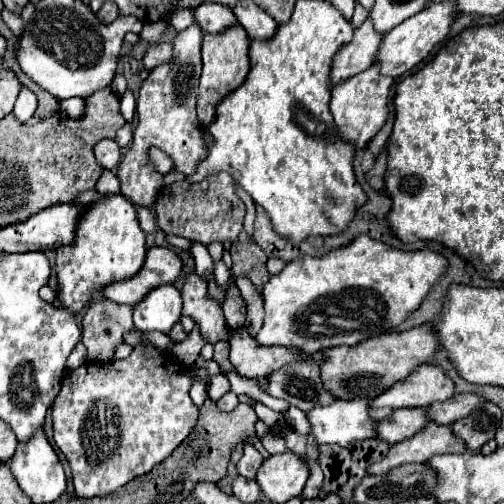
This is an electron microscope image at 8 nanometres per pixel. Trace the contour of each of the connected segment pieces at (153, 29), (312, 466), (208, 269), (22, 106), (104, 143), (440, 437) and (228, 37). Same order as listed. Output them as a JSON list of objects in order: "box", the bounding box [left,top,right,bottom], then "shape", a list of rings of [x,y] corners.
[{"box":[139,21,167,44],"shape":[[[165,21],[145,23],[139,34],[139,38],[149,44],[157,43],[162,37],[166,27],[167,23]]]},{"box":[300,455,324,499],"shape":[[[300,455],[300,459],[304,459],[304,463],[308,463],[308,469],[310,469],[310,477],[308,477],[308,483],[304,487],[304,493],[302,493],[302,499],[314,499],[318,497],[318,491],[320,491],[320,485],[324,481],[324,475],[322,475],[322,469],[320,465],[310,459],[308,455]]]},{"box":[190,241,212,279],"shape":[[[190,241],[190,255],[192,255],[192,259],[196,261],[196,273],[200,273],[204,279],[212,279],[212,257],[210,257],[210,253],[208,253],[208,249],[206,249],[206,245],[202,245],[202,243],[196,243],[196,241]]]},{"box":[13,87,36,122],"shape":[[[22,87],[14,104],[13,114],[20,122],[28,121],[36,111],[36,95],[27,87]]]},{"box":[94,139,120,169],"shape":[[[102,139],[94,147],[94,155],[104,169],[114,169],[120,161],[120,145],[114,139]]]},{"box":[368,423,466,475],"shape":[[[430,423],[428,427],[424,427],[424,431],[412,435],[412,439],[404,439],[396,445],[390,445],[388,457],[384,457],[380,463],[368,465],[368,473],[380,475],[404,463],[424,463],[434,455],[462,453],[462,451],[466,451],[466,447],[458,437],[454,437],[450,427]]]},{"box":[196,25,250,127],"shape":[[[232,25],[228,29],[224,29],[222,33],[216,35],[208,35],[204,33],[204,41],[202,41],[202,61],[204,61],[204,69],[202,69],[202,77],[200,77],[200,91],[198,91],[198,101],[196,101],[196,109],[198,109],[198,119],[204,127],[208,127],[214,117],[216,117],[216,105],[236,87],[240,87],[250,71],[250,59],[248,59],[248,33],[244,31],[244,27],[240,25]]]}]

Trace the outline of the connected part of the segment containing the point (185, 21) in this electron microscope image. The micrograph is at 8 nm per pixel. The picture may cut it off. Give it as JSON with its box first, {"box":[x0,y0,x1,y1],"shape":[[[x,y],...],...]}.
{"box":[170,9,194,31],"shape":[[[186,9],[186,11],[178,11],[178,13],[172,17],[172,21],[170,21],[170,25],[174,27],[174,31],[182,31],[184,27],[192,25],[192,23],[194,23],[194,15],[192,15],[192,13],[194,13],[192,9]]]}

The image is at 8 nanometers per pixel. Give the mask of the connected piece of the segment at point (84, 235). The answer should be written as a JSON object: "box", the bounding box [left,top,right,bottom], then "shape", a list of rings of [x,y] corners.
{"box":[56,193,146,313],"shape":[[[120,193],[102,195],[102,199],[92,201],[86,207],[84,215],[78,219],[74,243],[72,245],[62,245],[62,247],[56,249],[58,301],[62,303],[62,307],[66,307],[72,313],[78,313],[78,311],[86,309],[92,303],[92,299],[96,299],[100,295],[102,287],[106,287],[108,283],[114,283],[114,281],[130,279],[132,275],[136,275],[140,271],[140,267],[144,265],[144,257],[146,257],[144,231],[138,225],[138,217],[136,217],[134,205],[126,197],[122,197]]]}

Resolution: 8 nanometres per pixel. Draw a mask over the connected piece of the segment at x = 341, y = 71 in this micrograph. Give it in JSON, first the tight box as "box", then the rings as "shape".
{"box":[330,21,382,87],"shape":[[[364,21],[356,31],[354,39],[340,47],[340,51],[332,59],[330,67],[330,87],[344,83],[356,73],[368,69],[374,63],[374,55],[382,43],[382,35],[378,35],[372,27],[372,21]]]}

